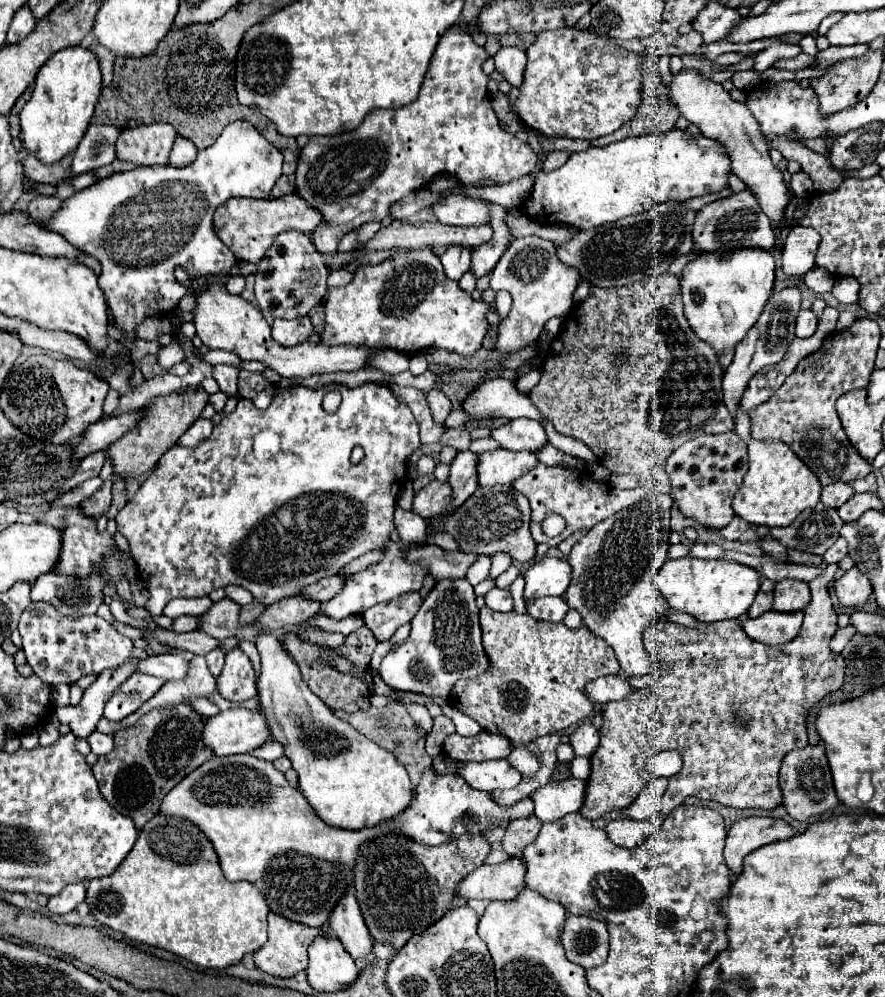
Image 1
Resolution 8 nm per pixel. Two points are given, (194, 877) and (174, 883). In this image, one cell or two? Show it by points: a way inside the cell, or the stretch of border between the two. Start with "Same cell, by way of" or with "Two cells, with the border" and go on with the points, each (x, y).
Same cell, by way of (182, 875)

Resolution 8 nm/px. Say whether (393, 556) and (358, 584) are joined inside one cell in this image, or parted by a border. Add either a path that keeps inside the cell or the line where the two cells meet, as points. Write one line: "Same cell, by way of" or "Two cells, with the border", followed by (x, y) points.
Same cell, by way of (379, 569), (375, 579), (365, 585)

